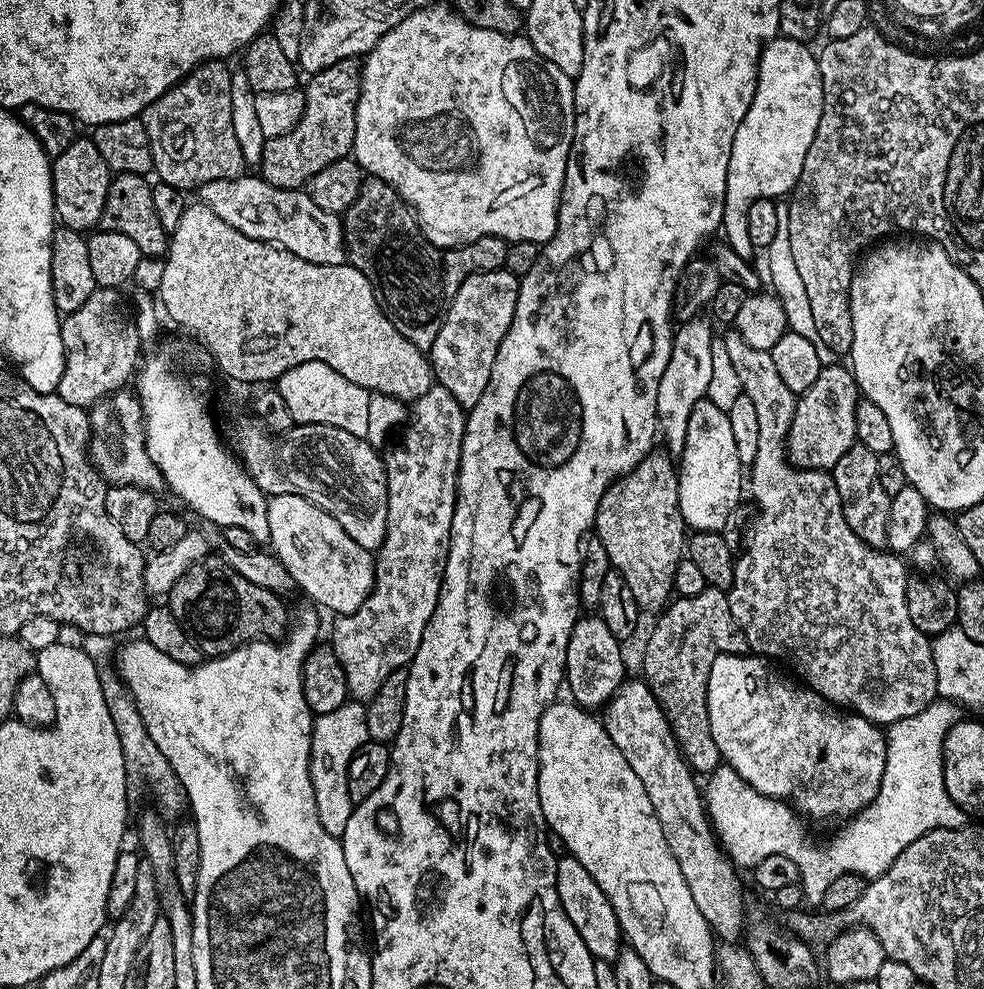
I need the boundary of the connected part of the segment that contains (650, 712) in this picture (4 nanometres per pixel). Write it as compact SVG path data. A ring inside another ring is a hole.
M625 679L624 683L620 685L618 691L613 694L611 700L608 701L606 707L603 709L602 723L610 734L614 746L618 746L618 750L622 750L622 758L626 758L626 762L630 762L634 774L638 774L638 779L642 781L642 786L646 786L646 795L650 798L650 806L654 806L654 814L658 814L658 823L662 826L662 834L666 834L666 846L670 846L670 854L674 854L674 858L678 858L678 870L682 870L682 878L686 878L686 886L690 886L690 895L694 897L694 902L697 904L698 910L702 910L702 918L706 918L706 922L712 927L713 933L715 933L721 941L739 941L746 928L746 915L744 916L744 892L740 889L739 874L741 875L741 873L738 871L737 865L733 864L726 855L726 852L713 829L712 821L708 819L706 801L702 795L701 785L696 785L697 777L694 775L692 769L688 767L684 757L681 756L680 749L676 747L676 737L672 735L672 728L668 724L668 719L664 716L664 711L660 708L659 702L656 701L655 694L648 689L647 683L645 683L643 679Z

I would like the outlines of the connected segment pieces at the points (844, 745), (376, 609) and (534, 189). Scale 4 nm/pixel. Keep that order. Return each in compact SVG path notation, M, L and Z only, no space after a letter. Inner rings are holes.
M722 652L719 656L714 658L714 662L710 666L710 674L708 675L708 725L710 726L710 734L714 738L714 742L720 751L721 761L723 761L731 771L737 772L747 784L754 786L754 790L758 790L762 794L766 794L775 800L783 800L791 804L793 809L795 809L801 817L807 818L807 816L809 816L812 820L841 819L840 821L843 821L845 818L855 816L856 813L863 810L878 794L880 783L882 782L882 774L888 765L886 762L888 741L885 733L882 731L881 725L872 724L866 718L859 716L858 713L849 712L832 704L826 698L822 698L818 695L818 693L815 692L813 688L808 687L807 684L797 682L791 675L788 675L789 677L783 676L775 666L777 667L775 663L769 662L765 657L759 654Z
M433 383L432 388L411 405L410 419L399 433L400 441L394 446L392 444L384 456L384 469L388 475L388 509L384 541L374 556L376 581L372 593L362 602L362 606L358 606L358 610L335 617L336 625L330 637L332 648L338 654L338 662L342 662L342 670L346 670L346 686L353 701L367 702L374 698L374 694L378 694L378 686L390 678L395 668L407 668L411 664L422 642L422 634L436 609L450 550L465 419L466 410L456 401L454 394L450 394L450 390L441 384Z
M429 3L428 7L420 8L416 12L410 13L405 20L400 22L398 26L394 26L391 30L372 47L371 52L367 53L362 60L362 71L360 74L360 97L356 103L356 129L354 130L354 142L352 143L351 155L361 168L364 169L368 176L376 176L382 182L386 182L390 186L394 186L394 190L404 199L409 208L412 209L419 225L420 231L424 237L429 240L436 248L458 248L461 244L469 244L472 240L477 240L483 236L497 236L509 242L517 240L525 240L526 242L534 242L538 245L545 245L548 239L556 233L556 223L558 222L558 210L560 208L560 195L564 189L564 175L566 174L566 166L568 165L568 155L572 149L572 139L576 133L576 103L574 102L573 77L562 74L562 70L558 70L558 66L554 66L554 62L546 62L546 58L542 58L538 54L538 50L534 50L531 41L523 35L507 36L501 32L494 30L486 30L485 28L475 28L470 22L466 22L460 13L452 7L451 3L436 4Z

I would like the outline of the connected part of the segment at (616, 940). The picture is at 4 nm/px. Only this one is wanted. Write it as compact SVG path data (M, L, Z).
M571 854L557 859L556 889L562 902L562 910L566 918L570 918L574 930L578 930L582 942L586 942L586 950L590 950L592 957L597 960L615 961L622 947L622 933L614 914L614 906L610 906L606 894L602 894L598 882L590 878L586 866L582 866L582 862L578 862Z

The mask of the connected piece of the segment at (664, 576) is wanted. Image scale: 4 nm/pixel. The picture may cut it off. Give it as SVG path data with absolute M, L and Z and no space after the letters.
M653 450L632 472L613 482L602 494L602 502L598 502L595 539L606 546L609 565L634 590L634 602L638 602L644 614L659 613L669 603L674 592L674 570L686 556L686 525L680 509L679 485L677 461L667 451Z

